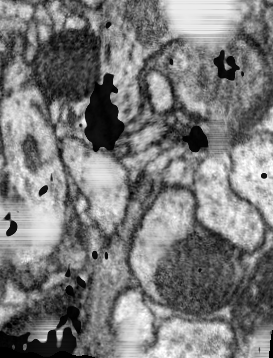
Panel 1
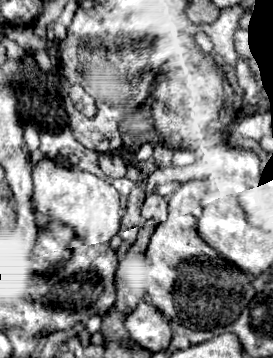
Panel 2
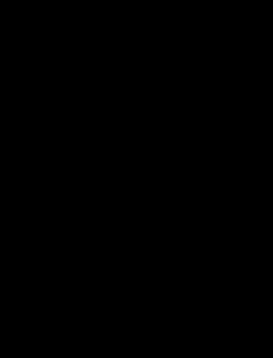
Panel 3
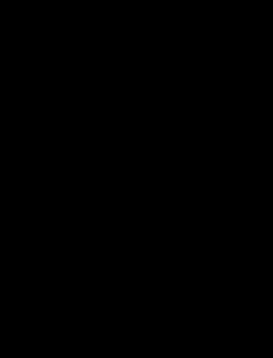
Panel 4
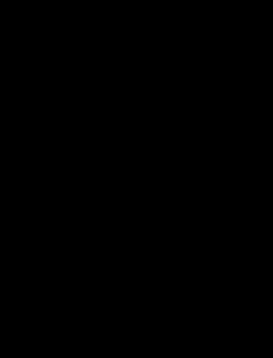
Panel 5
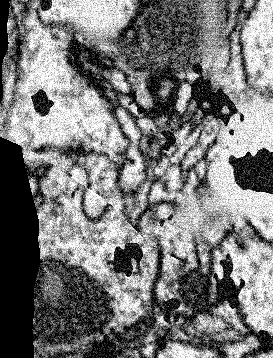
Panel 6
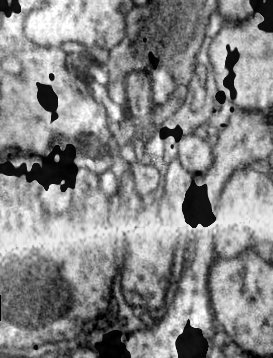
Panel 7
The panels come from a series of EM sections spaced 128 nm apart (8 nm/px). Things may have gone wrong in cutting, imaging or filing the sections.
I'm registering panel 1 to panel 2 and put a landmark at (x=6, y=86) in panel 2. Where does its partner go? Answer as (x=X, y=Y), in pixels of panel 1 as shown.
(x=42, y=44)

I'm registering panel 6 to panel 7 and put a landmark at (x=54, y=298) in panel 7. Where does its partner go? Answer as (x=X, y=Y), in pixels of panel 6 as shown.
(x=81, y=308)

